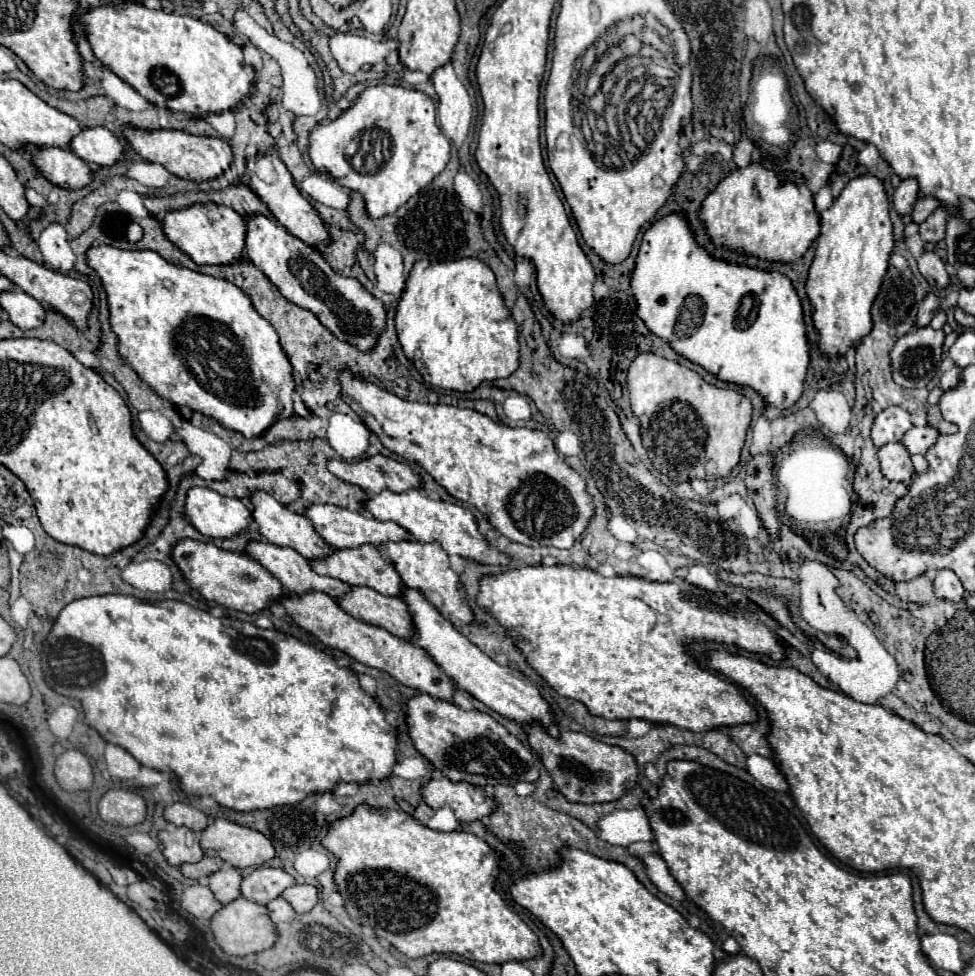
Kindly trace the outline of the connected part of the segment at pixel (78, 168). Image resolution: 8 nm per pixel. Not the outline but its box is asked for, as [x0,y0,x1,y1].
[24,147,92,189]

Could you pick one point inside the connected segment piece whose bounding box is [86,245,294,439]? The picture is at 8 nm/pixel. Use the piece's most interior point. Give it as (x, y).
(196, 340)

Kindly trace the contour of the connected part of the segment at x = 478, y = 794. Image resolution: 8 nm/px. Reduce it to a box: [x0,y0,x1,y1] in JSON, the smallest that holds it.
[420,777,496,823]

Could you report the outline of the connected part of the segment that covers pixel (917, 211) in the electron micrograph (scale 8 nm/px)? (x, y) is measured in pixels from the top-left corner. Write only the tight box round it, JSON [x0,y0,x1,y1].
[912,197,938,223]

